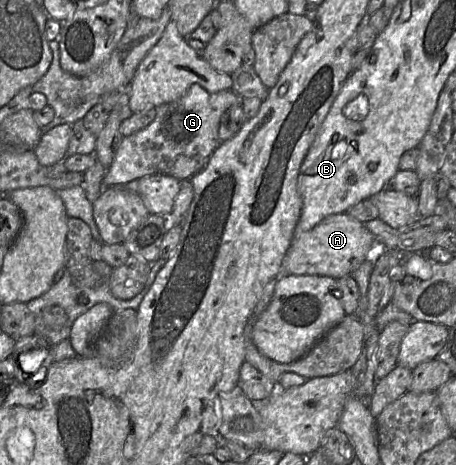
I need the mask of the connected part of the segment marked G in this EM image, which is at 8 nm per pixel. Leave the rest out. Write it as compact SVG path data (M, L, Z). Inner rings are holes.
M192 84L180 98L157 106L154 120L145 128L123 136L112 164L105 172L104 187L124 186L132 180L152 174L166 174L190 180L204 169L210 155L219 146L222 114L233 105L242 105L242 97L232 89L210 93Z

